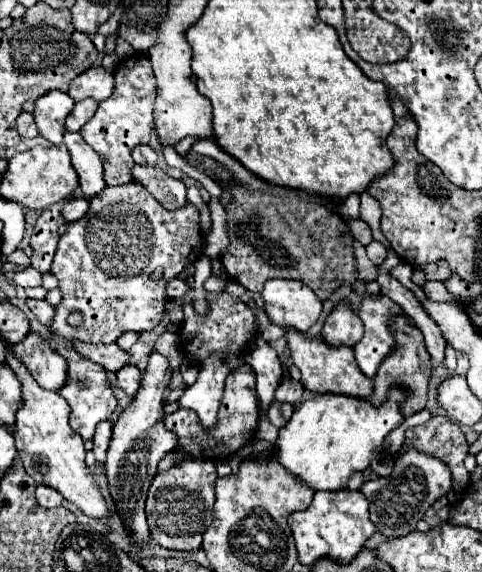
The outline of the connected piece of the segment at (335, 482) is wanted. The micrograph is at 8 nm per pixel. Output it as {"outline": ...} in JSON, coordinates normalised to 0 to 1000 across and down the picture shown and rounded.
{"outline":[[[815,673],[799,701],[782,712],[766,698],[728,691],[654,691],[649,698],[629,701],[579,753],[571,795],[587,816],[620,830],[645,855],[699,858],[720,848],[732,823],[757,823],[795,788],[795,767],[840,736],[832,722],[840,701],[844,680],[836,673]]]}

